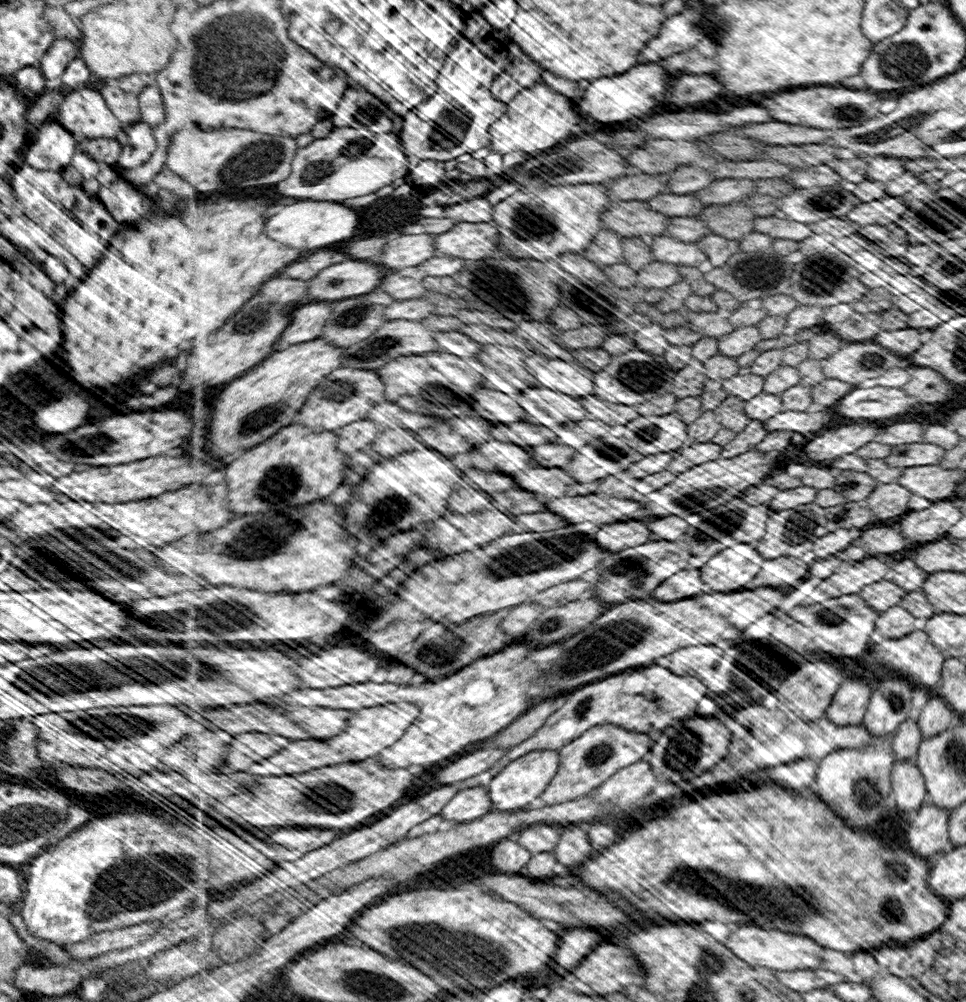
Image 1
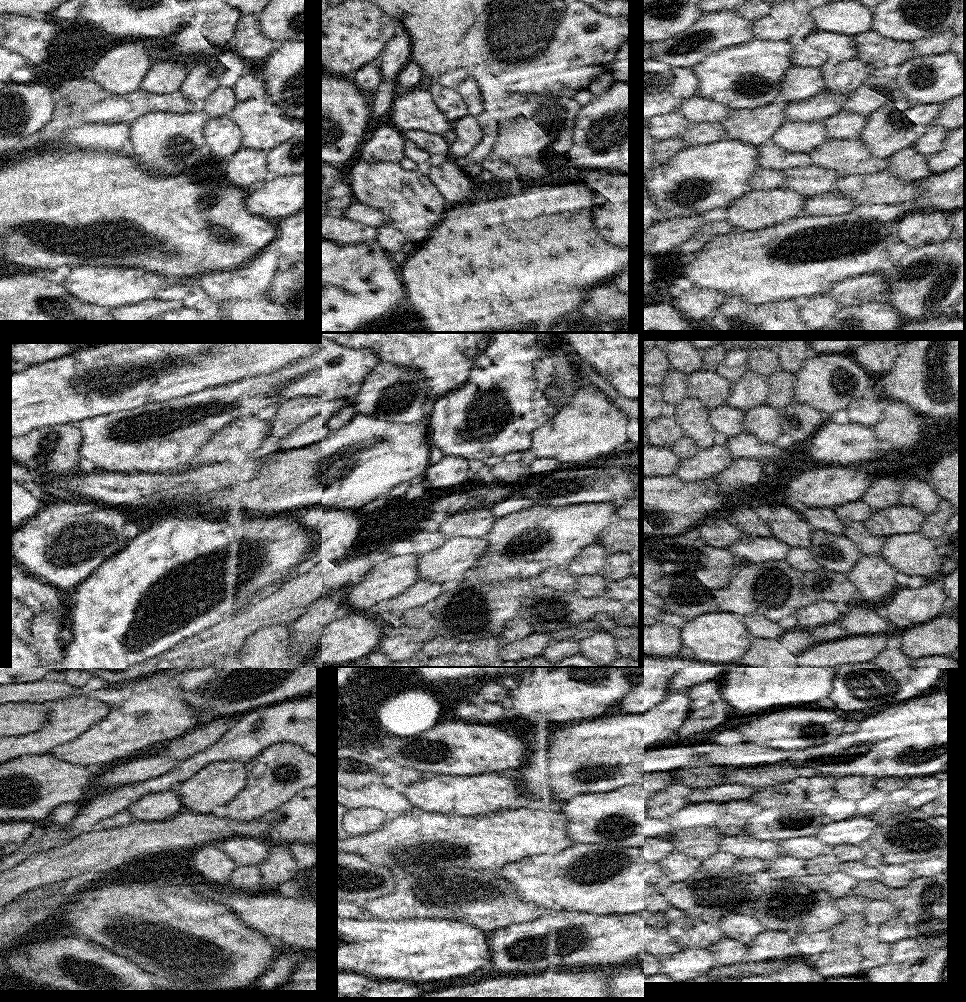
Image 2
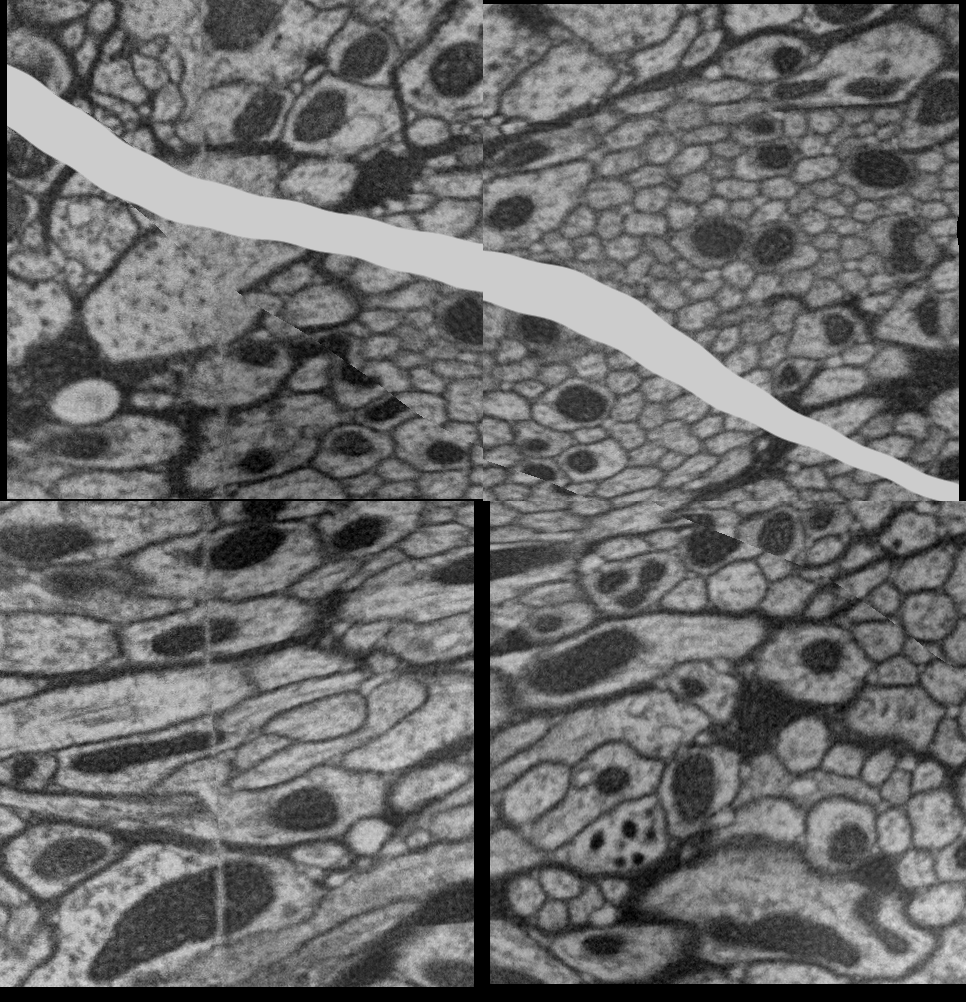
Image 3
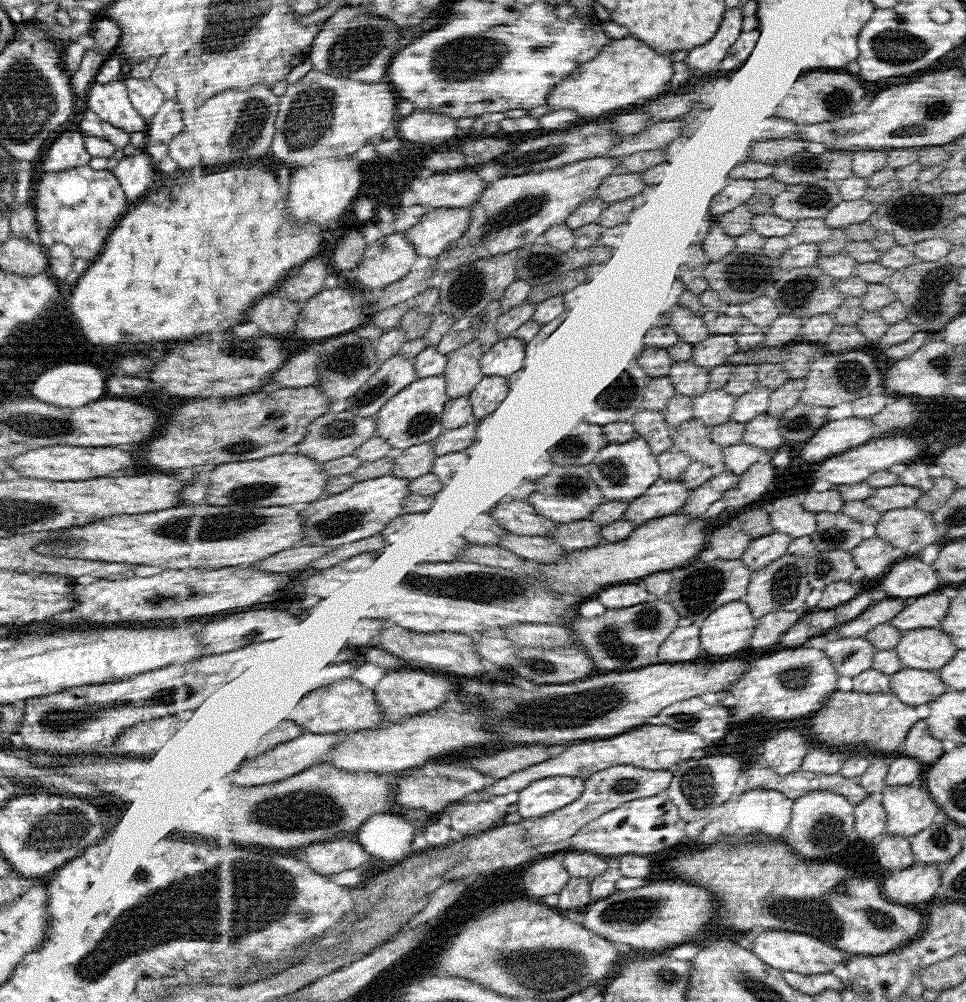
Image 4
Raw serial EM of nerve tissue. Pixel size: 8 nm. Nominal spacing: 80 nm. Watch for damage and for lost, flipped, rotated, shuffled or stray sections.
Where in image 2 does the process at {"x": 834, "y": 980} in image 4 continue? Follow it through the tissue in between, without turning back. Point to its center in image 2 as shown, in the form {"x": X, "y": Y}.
{"x": 136, "y": 314}

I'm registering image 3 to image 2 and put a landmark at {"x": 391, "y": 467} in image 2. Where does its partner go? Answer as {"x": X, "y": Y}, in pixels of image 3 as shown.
{"x": 369, "y": 128}

